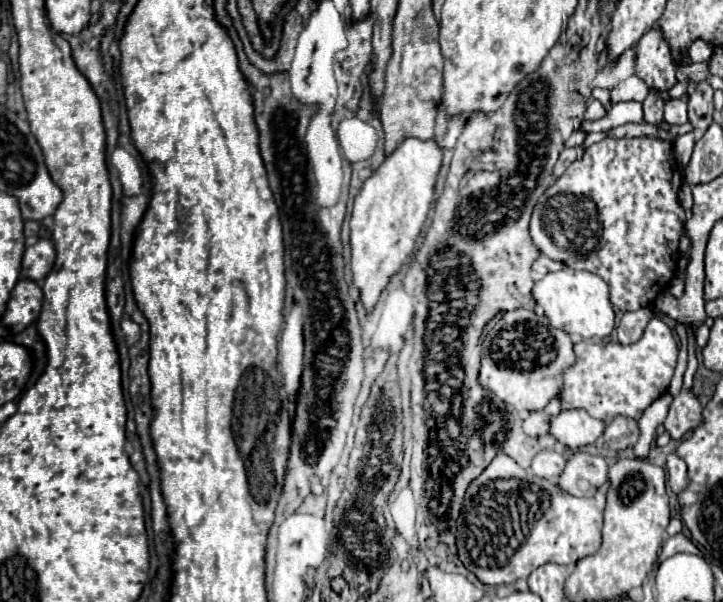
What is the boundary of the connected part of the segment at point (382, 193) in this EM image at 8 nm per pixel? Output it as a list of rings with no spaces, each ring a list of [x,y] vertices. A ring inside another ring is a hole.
[[[404,138],[402,144],[380,164],[380,168],[360,188],[352,220],[350,220],[350,248],[354,284],[362,294],[366,310],[372,310],[380,292],[388,284],[414,250],[416,238],[428,216],[434,200],[434,188],[442,166],[442,148],[436,138]]]

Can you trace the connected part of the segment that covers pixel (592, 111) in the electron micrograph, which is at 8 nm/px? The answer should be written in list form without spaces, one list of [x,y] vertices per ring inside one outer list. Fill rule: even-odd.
[[[592,100],[587,106],[585,119],[590,121],[600,120],[605,114],[604,106],[598,100]]]

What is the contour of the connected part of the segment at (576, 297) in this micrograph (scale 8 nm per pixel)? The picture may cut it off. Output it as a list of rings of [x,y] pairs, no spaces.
[[[562,268],[560,272],[550,272],[538,280],[532,288],[532,296],[540,308],[544,308],[550,324],[568,334],[578,334],[584,340],[606,338],[614,330],[614,310],[610,302],[610,288],[598,274]]]

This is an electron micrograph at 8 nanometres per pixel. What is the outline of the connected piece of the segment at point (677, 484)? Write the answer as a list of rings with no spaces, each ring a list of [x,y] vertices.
[[[670,454],[668,456],[668,462],[666,462],[666,468],[668,468],[668,484],[670,488],[678,494],[682,492],[686,486],[688,486],[688,470],[686,470],[686,464],[682,458],[678,458],[676,454]]]

